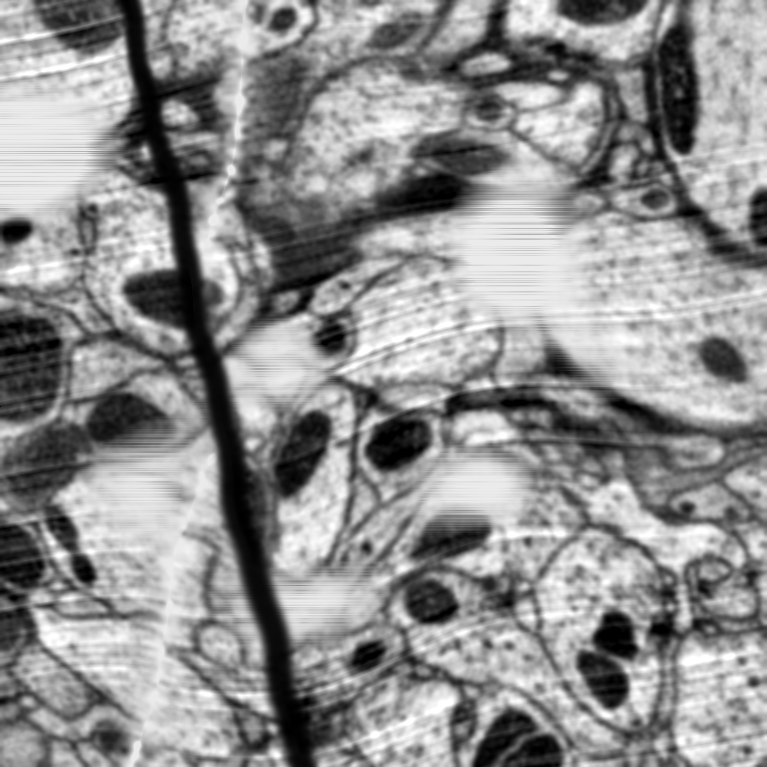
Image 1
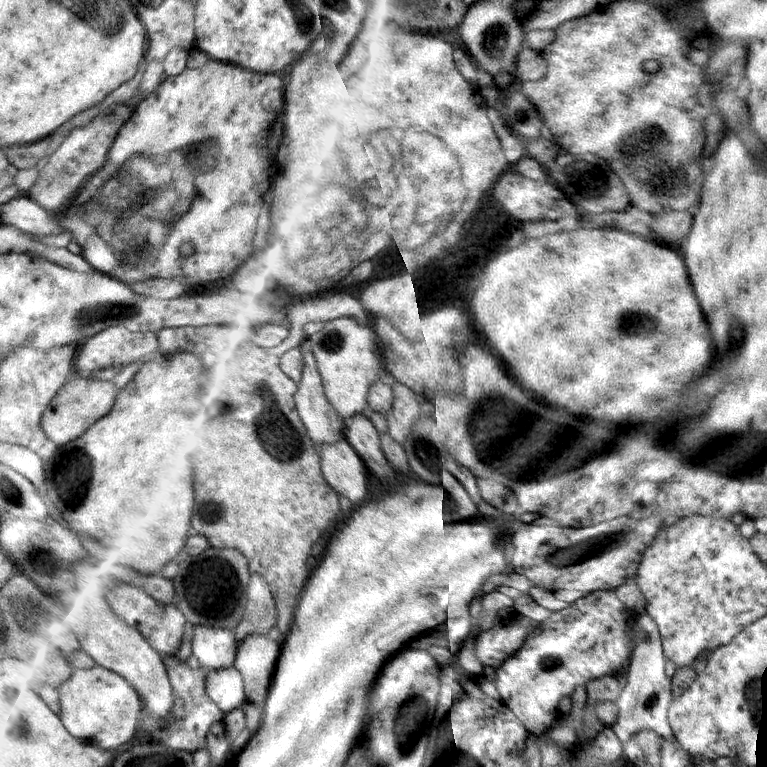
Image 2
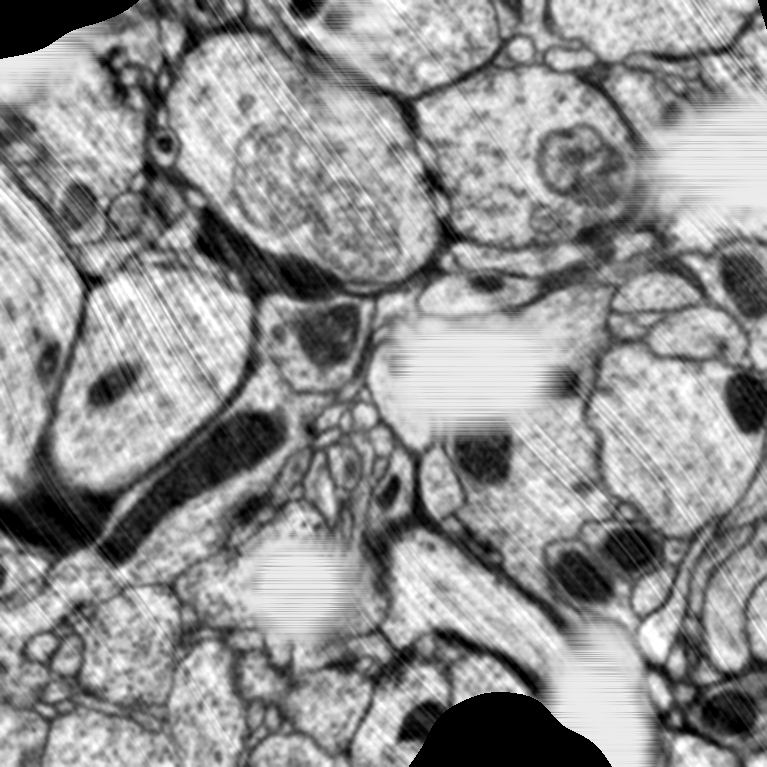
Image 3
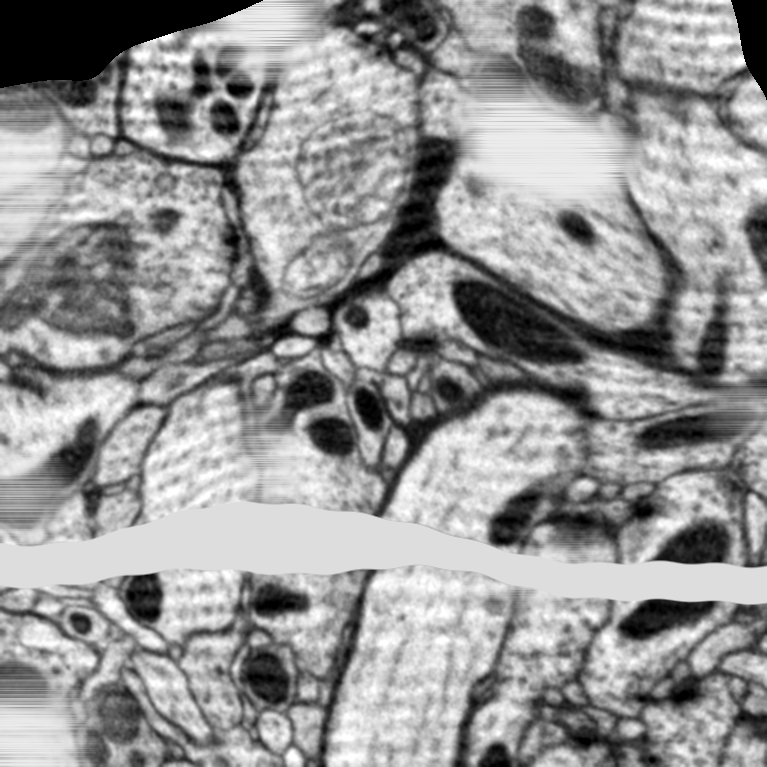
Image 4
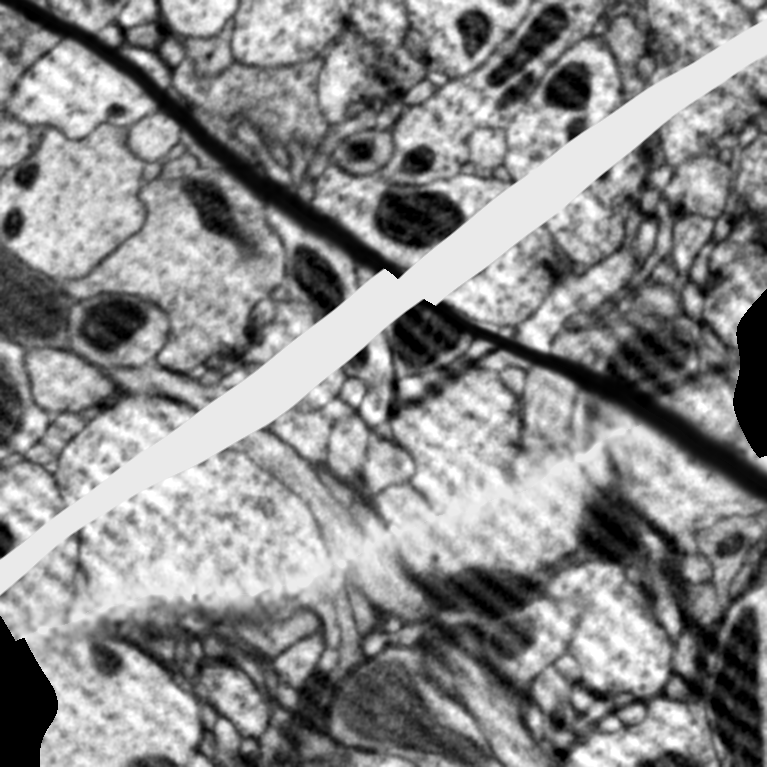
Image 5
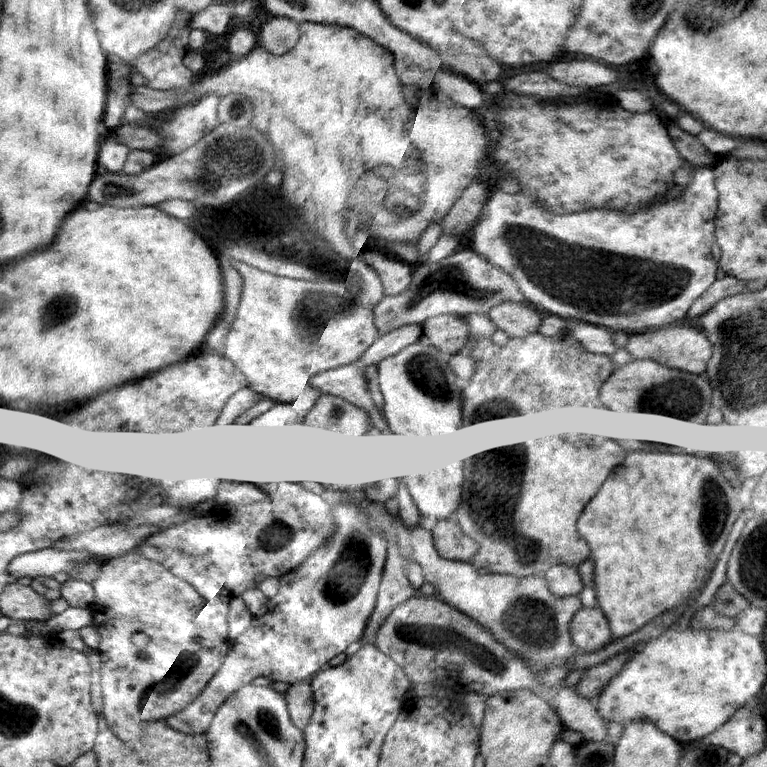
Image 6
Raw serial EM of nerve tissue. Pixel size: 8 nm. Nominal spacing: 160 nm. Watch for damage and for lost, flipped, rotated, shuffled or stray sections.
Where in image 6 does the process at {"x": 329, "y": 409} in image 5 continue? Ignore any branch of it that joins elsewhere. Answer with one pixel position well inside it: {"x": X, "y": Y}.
{"x": 518, "y": 320}

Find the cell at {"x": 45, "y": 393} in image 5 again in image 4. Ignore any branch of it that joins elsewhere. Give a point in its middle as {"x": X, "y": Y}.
{"x": 122, "y": 451}

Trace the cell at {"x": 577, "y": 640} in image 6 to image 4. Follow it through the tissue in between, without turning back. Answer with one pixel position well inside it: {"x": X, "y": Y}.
{"x": 274, "y": 732}

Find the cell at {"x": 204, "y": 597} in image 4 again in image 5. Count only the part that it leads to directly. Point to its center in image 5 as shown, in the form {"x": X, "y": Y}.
{"x": 66, "y": 206}

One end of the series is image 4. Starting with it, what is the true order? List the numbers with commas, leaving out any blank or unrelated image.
4, 2, 3, 6, 1, 5

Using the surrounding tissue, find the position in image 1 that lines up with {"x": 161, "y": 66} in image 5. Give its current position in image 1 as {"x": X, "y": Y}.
{"x": 257, "y": 756}

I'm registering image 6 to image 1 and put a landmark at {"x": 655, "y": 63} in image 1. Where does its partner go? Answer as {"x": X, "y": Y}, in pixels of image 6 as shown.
{"x": 110, "y": 72}

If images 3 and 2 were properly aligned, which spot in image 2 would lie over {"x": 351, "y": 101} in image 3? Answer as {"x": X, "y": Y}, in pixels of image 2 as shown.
{"x": 321, "y": 59}

